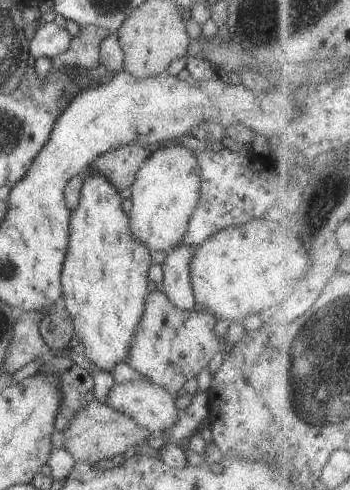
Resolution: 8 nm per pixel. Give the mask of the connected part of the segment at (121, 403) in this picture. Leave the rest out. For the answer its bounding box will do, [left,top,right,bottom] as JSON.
[105,379,179,436]

